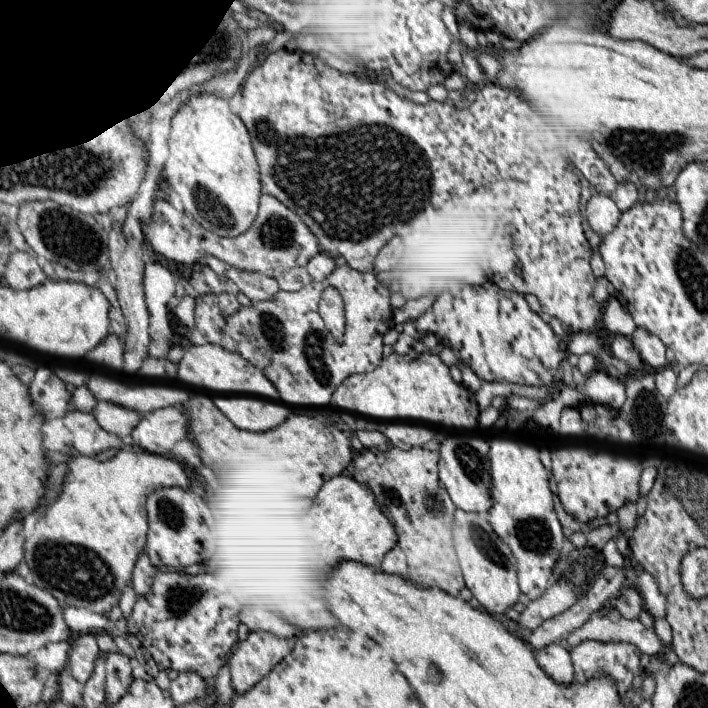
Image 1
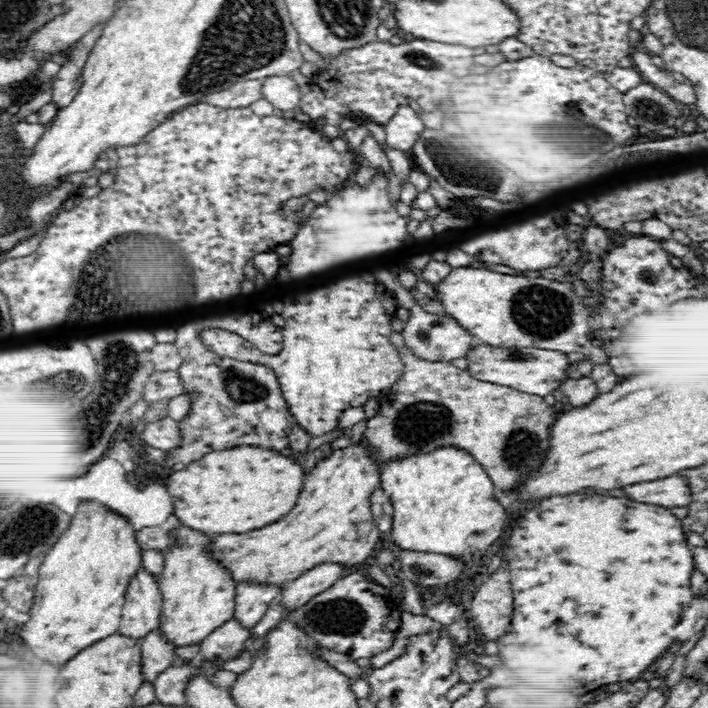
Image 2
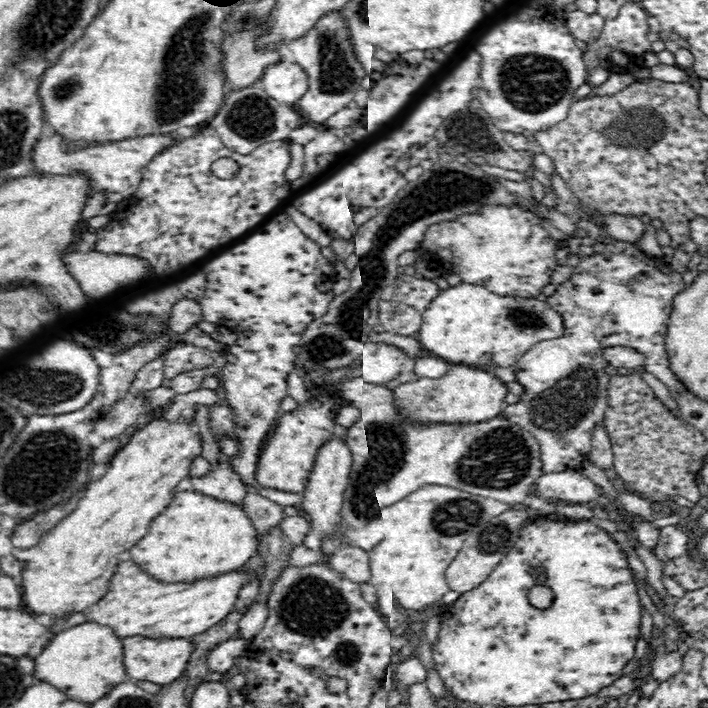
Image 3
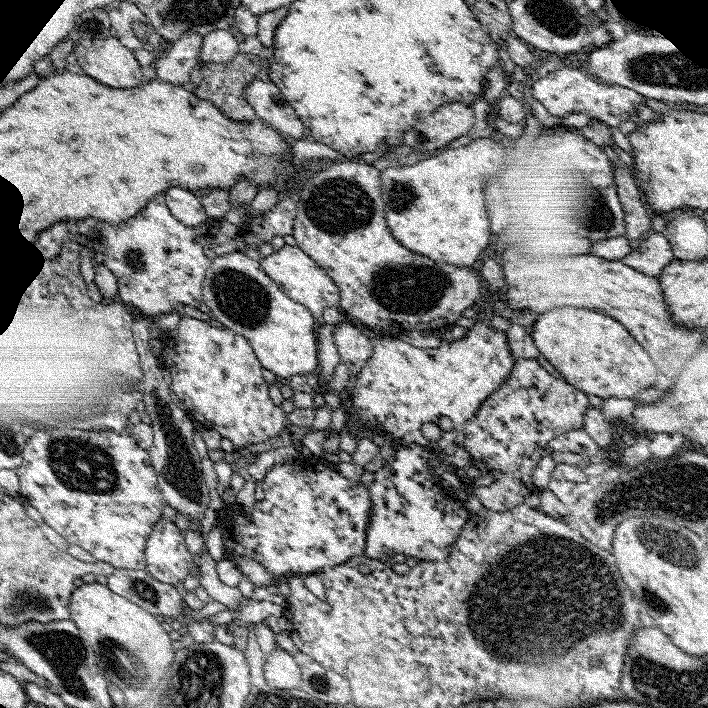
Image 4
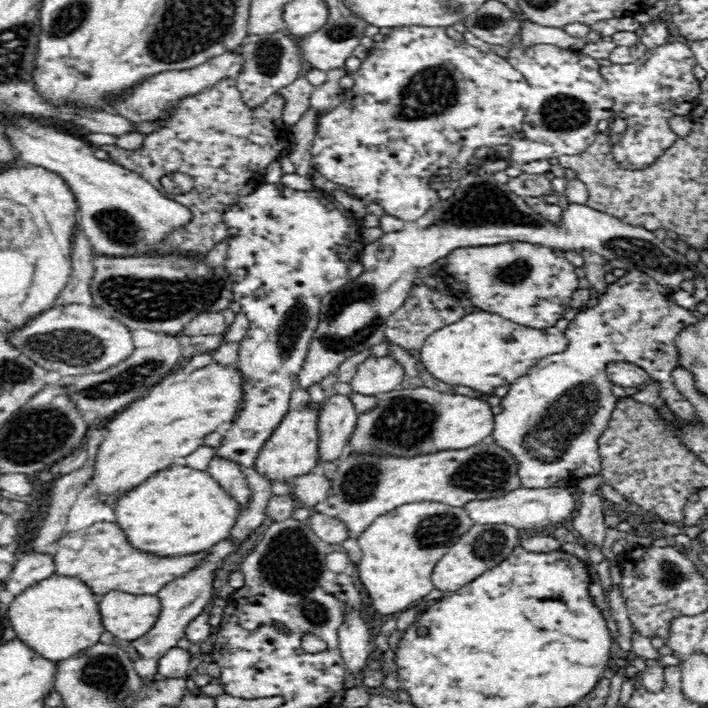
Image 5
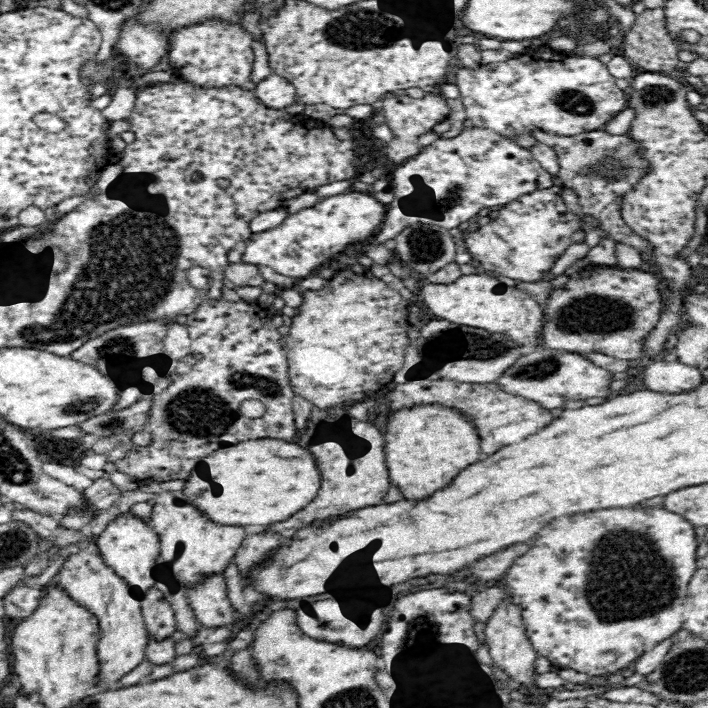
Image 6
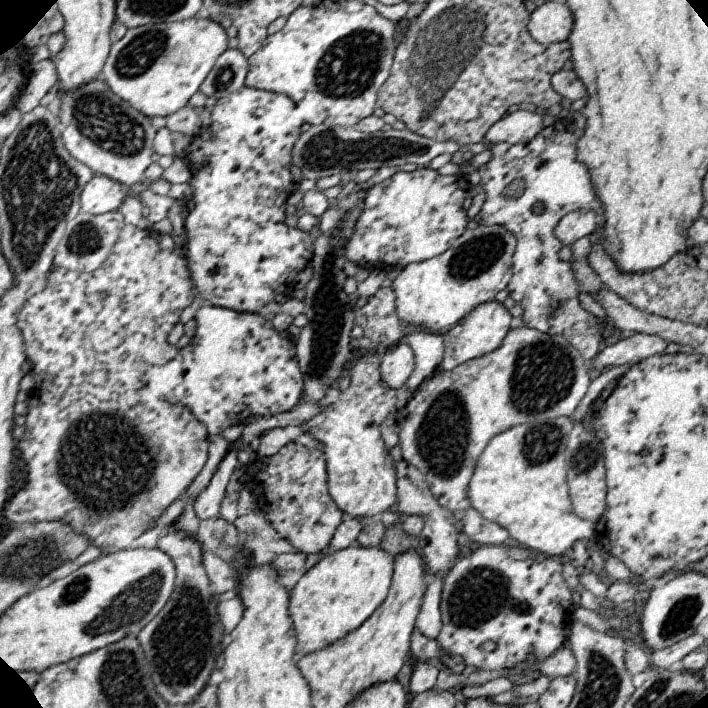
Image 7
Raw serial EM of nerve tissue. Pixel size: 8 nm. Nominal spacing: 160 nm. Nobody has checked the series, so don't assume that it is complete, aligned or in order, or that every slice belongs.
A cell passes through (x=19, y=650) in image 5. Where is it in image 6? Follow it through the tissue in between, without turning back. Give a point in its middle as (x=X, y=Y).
(x=123, y=637)

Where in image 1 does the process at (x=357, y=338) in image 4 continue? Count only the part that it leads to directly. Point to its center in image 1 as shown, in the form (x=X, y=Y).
(x=464, y=468)

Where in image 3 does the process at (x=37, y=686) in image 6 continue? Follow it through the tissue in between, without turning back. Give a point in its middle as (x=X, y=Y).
(x=72, y=568)

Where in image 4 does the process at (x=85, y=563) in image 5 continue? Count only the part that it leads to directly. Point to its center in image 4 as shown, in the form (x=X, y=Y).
(x=614, y=288)

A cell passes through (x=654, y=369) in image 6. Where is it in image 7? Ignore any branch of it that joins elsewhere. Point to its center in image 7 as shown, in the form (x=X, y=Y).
(x=571, y=228)

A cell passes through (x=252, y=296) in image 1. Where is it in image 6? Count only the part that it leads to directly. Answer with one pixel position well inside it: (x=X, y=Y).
(x=128, y=420)

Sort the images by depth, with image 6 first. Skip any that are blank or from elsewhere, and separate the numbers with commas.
6, 1, 2, 4, 7, 3, 5

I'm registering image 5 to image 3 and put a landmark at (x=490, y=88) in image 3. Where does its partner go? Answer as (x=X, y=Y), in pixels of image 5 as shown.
(x=526, y=113)

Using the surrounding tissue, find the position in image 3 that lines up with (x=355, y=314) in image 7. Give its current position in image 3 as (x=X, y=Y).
(x=389, y=279)

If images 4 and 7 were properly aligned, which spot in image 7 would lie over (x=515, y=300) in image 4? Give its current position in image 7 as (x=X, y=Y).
(x=407, y=518)

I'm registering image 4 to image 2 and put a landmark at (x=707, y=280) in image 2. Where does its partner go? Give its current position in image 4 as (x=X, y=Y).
(x=86, y=220)

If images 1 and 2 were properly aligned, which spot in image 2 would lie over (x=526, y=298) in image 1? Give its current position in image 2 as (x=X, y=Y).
(x=316, y=217)

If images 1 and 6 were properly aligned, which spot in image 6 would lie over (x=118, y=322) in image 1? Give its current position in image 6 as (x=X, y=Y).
(x=106, y=542)

